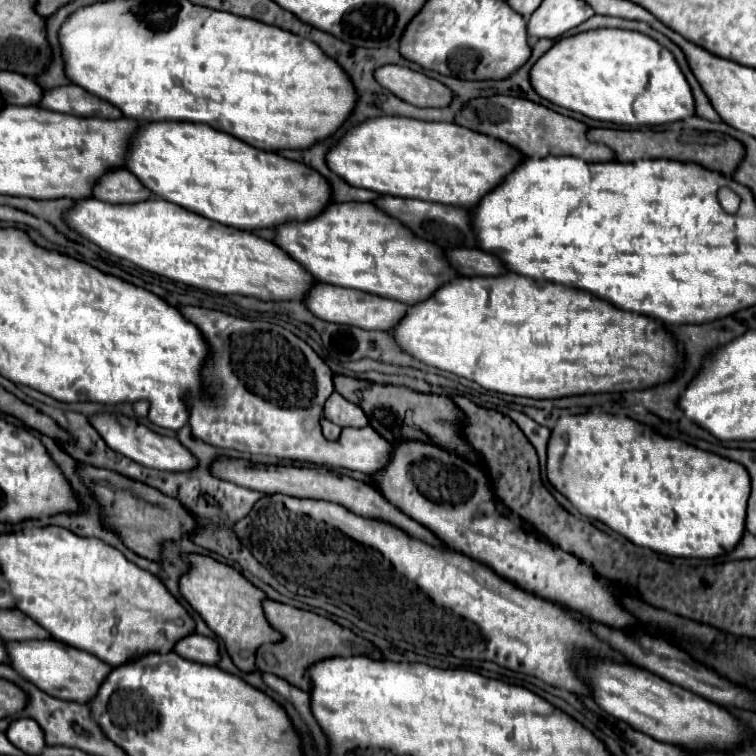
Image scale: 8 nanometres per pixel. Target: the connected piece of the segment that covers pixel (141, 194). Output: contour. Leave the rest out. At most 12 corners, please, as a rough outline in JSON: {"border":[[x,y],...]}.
{"border":[[111,168],[93,186],[93,198],[127,204],[151,192],[127,170]]}

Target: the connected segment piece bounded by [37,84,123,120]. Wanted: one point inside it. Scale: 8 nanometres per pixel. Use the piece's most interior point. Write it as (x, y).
(73, 100)

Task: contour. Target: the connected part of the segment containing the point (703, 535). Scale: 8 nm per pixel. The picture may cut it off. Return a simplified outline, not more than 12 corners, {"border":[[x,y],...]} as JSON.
{"border":[[561,416],[547,478],[635,546],[719,558],[747,470],[625,416]]}

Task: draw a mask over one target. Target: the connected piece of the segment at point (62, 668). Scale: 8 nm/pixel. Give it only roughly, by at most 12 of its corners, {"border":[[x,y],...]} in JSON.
{"border":[[57,640],[5,642],[39,690],[87,704],[111,666]]}

